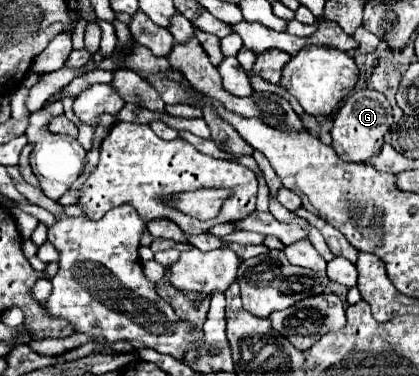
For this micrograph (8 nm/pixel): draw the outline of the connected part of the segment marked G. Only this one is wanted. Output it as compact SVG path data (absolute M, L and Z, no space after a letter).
M357 90L353 92L345 104L337 110L333 118L333 148L341 160L347 162L367 162L371 156L379 154L383 146L383 136L389 132L393 124L393 114L391 114L391 104L389 100L375 90Z

